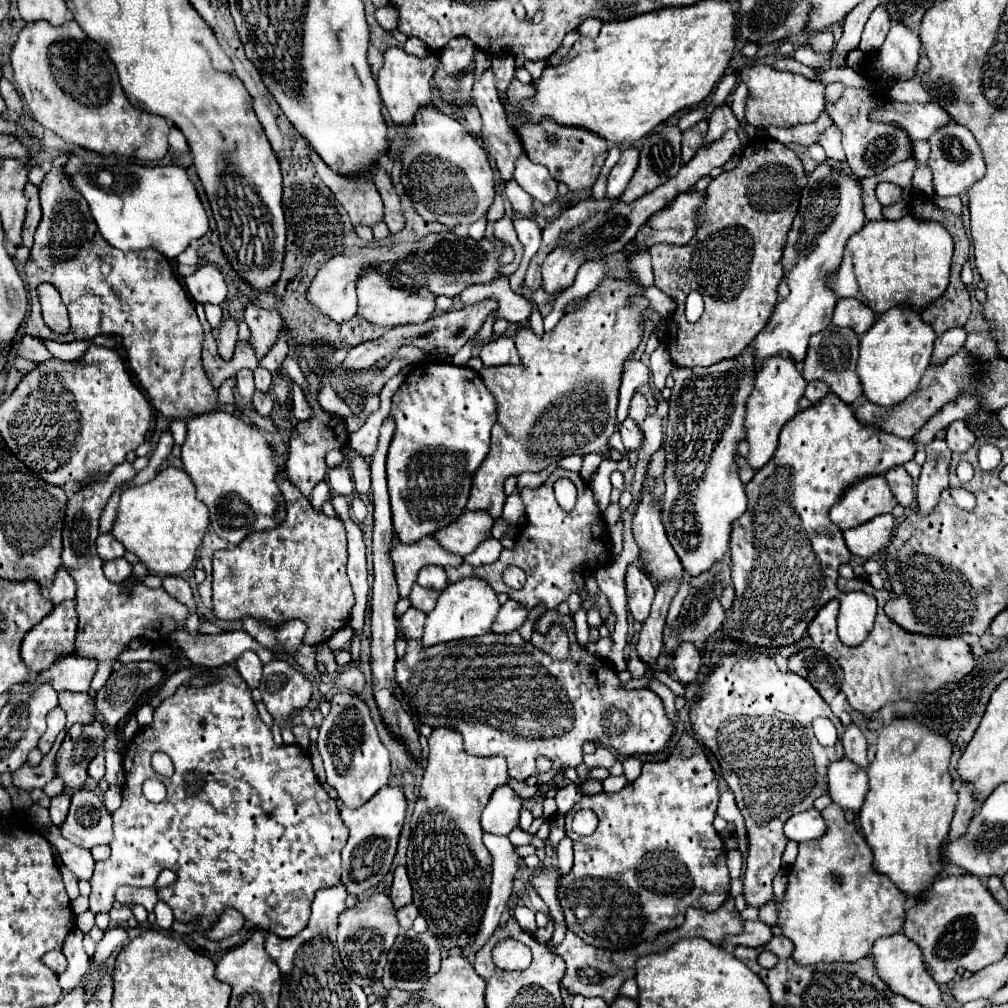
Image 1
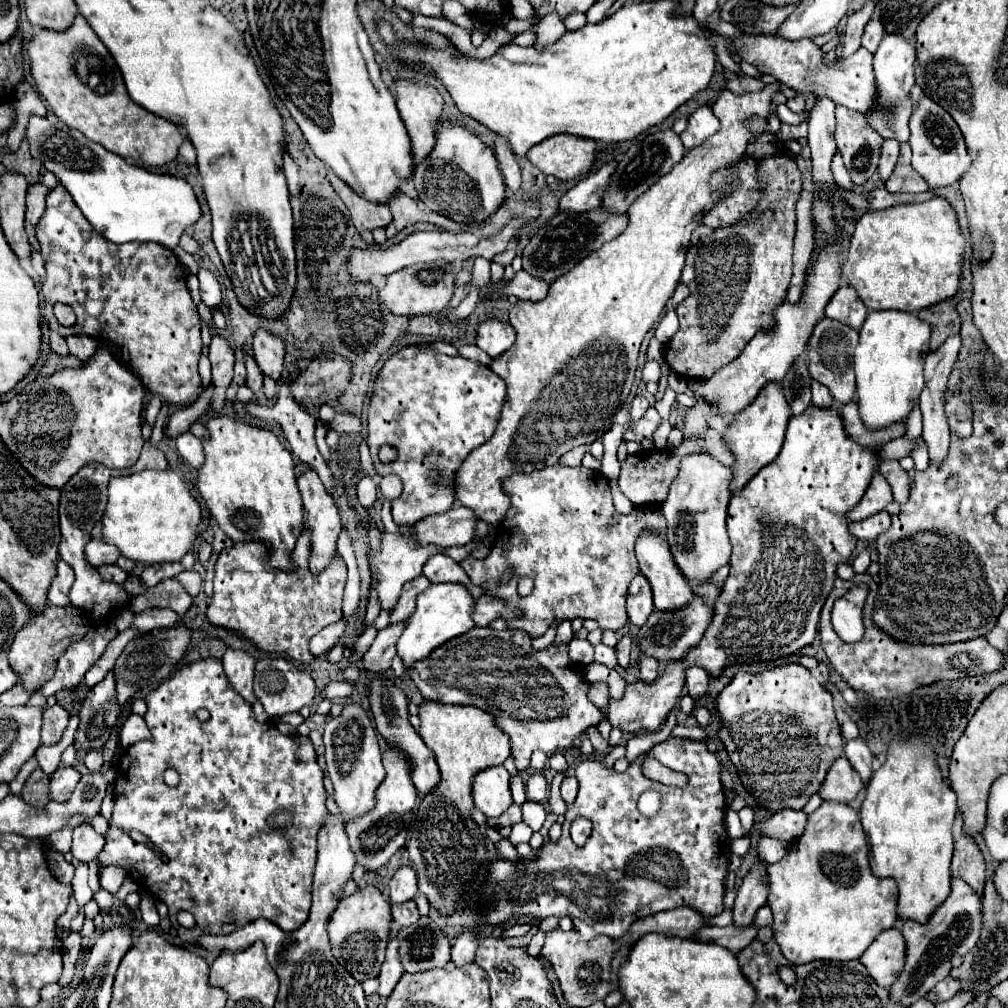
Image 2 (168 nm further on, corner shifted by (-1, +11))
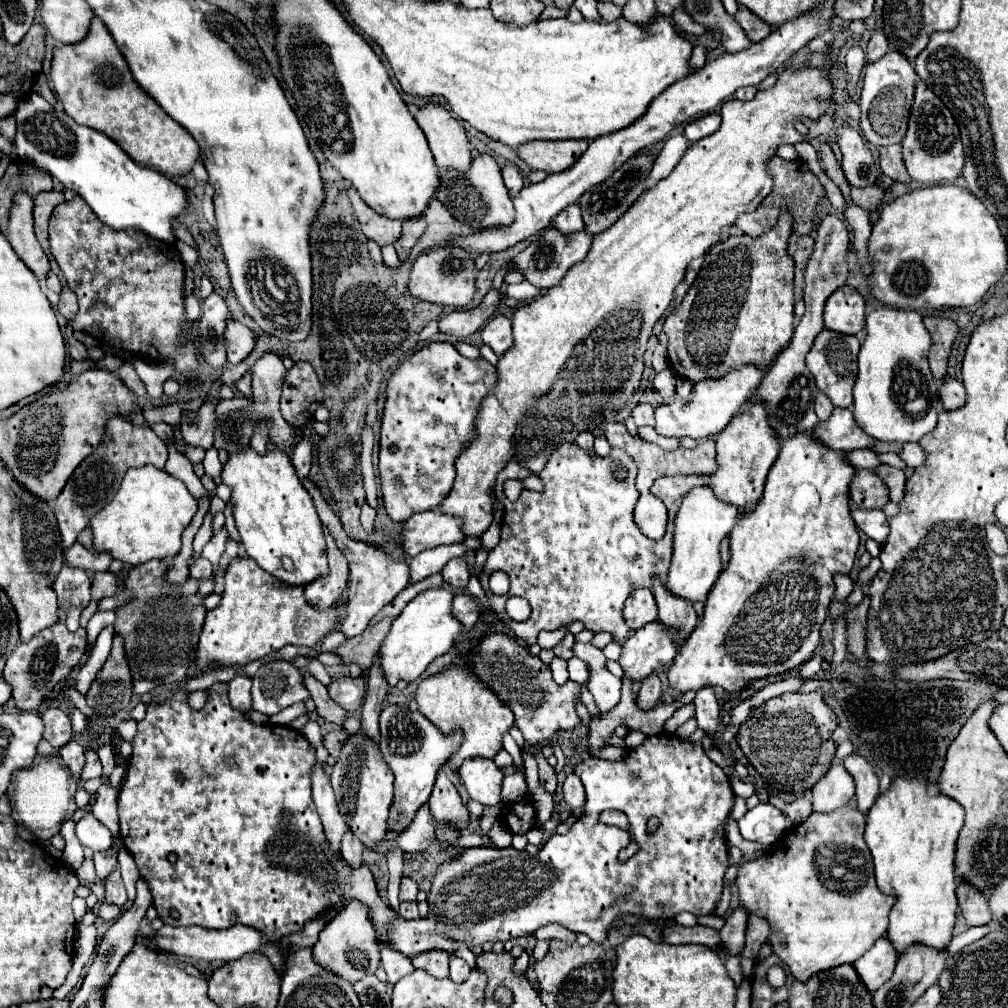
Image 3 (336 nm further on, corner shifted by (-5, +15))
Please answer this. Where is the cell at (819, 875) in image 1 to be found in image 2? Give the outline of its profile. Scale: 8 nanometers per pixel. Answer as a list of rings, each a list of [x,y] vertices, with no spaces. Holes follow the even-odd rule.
[[[823,802],[813,814],[809,814],[803,836],[789,846],[785,858],[767,866],[765,872],[769,880],[767,906],[775,920],[773,936],[781,954],[795,966],[809,964],[813,960],[857,960],[883,930],[897,924],[897,882],[893,878],[875,878],[871,874],[869,848],[859,814],[847,804]]]

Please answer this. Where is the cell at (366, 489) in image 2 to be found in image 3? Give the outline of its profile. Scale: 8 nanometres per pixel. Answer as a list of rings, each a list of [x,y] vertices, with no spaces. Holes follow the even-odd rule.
[[[367,502],[363,504],[363,508],[361,508],[361,524],[363,524],[363,528],[369,532],[369,530],[373,530],[373,520],[375,520],[375,508],[371,508]]]

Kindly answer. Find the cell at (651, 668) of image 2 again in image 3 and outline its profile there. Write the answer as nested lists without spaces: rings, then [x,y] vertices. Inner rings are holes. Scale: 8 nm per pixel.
[[[653,672],[651,676],[647,676],[647,678],[641,682],[637,706],[639,706],[641,710],[651,710],[659,698],[661,698],[661,680],[659,680],[659,676]]]

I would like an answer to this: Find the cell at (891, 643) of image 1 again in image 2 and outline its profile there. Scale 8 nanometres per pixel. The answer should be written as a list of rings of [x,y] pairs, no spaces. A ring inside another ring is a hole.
[[[859,574],[855,580],[835,580],[835,586],[831,594],[827,596],[823,610],[821,610],[821,620],[819,620],[819,638],[821,646],[831,662],[831,666],[847,680],[847,684],[857,690],[865,692],[875,698],[899,698],[903,694],[913,692],[915,688],[939,682],[939,680],[959,680],[965,676],[981,676],[981,674],[991,674],[997,672],[1005,666],[1005,654],[997,648],[993,648],[985,638],[975,638],[967,640],[963,644],[945,644],[945,646],[911,646],[911,644],[901,644],[891,640],[885,632],[875,628],[873,620],[867,618],[865,622],[865,636],[855,642],[853,646],[843,642],[833,626],[831,626],[831,608],[837,598],[847,594],[853,586],[869,586],[871,588],[871,610],[873,610],[873,598],[877,594],[877,584],[869,574]],[[859,578],[865,578],[863,582]]]

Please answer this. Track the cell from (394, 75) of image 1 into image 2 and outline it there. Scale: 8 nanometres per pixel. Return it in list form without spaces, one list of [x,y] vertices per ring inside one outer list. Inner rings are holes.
[[[397,80],[397,108],[411,136],[415,162],[423,162],[435,148],[435,126],[443,116],[443,98],[433,86]]]

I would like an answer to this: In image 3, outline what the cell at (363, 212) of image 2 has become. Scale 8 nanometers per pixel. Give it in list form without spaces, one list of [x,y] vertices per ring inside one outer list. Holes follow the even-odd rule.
[[[347,188],[347,190],[349,190],[347,194],[353,204],[355,216],[361,224],[361,230],[365,232],[365,236],[375,240],[379,246],[393,244],[401,236],[401,220],[391,220],[391,218],[379,216],[373,208],[367,208],[367,204],[363,204],[363,200],[355,192],[355,188]]]

